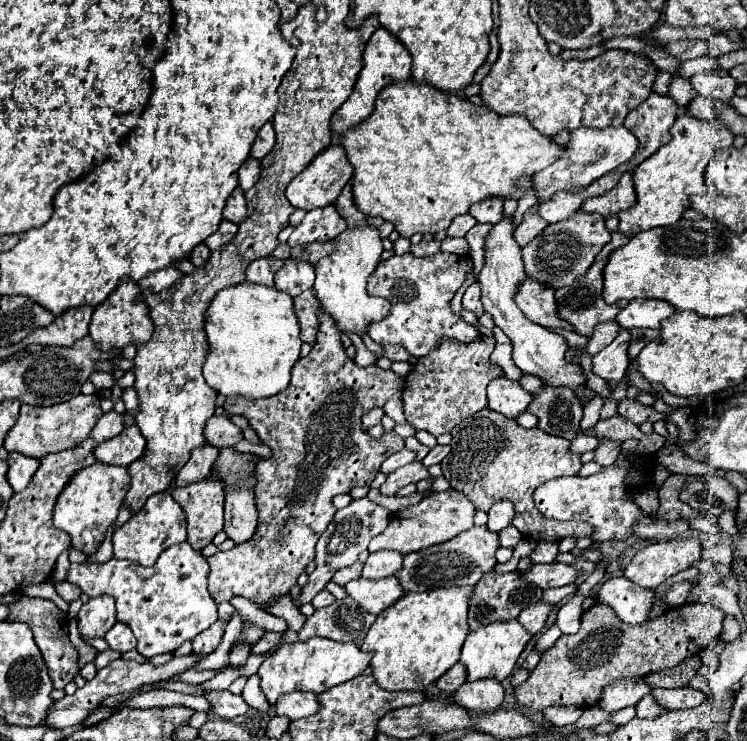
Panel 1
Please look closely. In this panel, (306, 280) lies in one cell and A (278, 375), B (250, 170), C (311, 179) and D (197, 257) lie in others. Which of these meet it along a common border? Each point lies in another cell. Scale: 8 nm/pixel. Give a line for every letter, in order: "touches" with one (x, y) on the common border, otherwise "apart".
A: touches (283, 292)
B: apart
C: apart
D: apart

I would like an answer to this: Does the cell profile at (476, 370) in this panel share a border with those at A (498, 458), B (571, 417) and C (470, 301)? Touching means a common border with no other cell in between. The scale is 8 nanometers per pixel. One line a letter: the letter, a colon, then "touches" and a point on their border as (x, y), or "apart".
A: touches (466, 418)
B: apart
C: apart

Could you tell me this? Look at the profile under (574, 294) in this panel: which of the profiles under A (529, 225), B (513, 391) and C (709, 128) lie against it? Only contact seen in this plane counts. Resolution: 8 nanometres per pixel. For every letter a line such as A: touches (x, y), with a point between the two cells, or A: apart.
A: apart
B: apart
C: touches (623, 233)

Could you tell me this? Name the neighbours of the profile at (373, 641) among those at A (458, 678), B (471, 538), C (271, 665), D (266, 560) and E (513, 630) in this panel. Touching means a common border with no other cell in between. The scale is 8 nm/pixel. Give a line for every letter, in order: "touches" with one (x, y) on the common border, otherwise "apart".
A: touches (446, 671)
B: touches (439, 587)
C: touches (367, 651)
D: apart
E: touches (462, 646)

